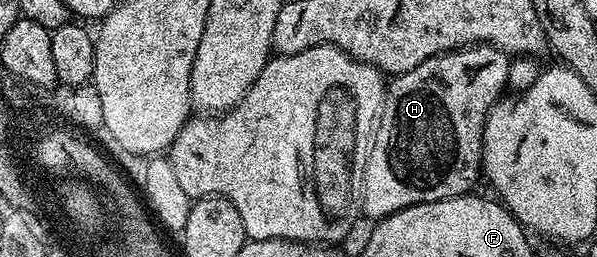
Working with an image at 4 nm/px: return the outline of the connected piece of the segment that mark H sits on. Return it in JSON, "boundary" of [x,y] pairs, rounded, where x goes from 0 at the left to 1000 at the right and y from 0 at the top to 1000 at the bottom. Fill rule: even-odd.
{"boundary":[[[794,171],[722,218],[672,296],[655,300],[643,377],[640,463],[623,533],[610,681],[608,837],[642,848],[707,786],[734,786],[792,743],[791,712],[807,685],[811,479],[824,409],[851,342],[851,206],[826,171]]]}

